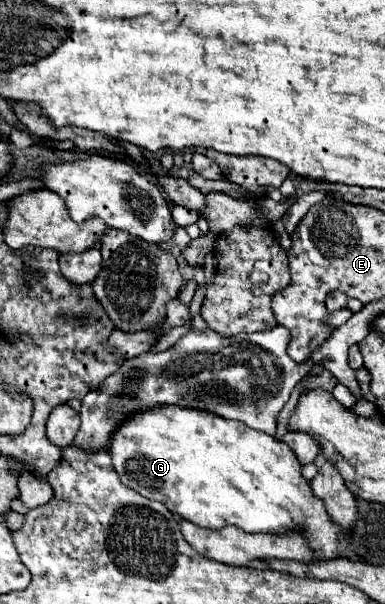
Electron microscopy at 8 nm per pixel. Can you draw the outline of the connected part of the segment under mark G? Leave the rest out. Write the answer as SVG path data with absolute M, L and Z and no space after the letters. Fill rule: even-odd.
M164 404L162 408L146 408L146 412L134 412L128 420L122 420L110 436L108 454L112 458L114 470L120 482L136 490L148 500L162 502L172 514L182 516L204 528L224 528L238 526L246 532L288 532L294 528L306 530L310 546L324 560L338 556L364 554L360 544L352 538L342 538L340 528L328 520L324 504L312 496L310 484L300 474L300 462L294 452L274 436L238 424L236 420L226 420L198 408L178 408Z

